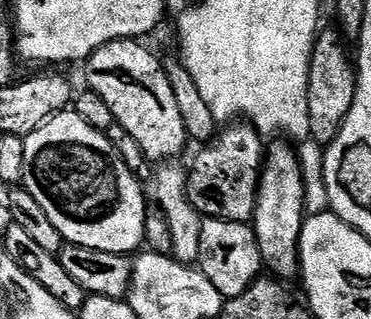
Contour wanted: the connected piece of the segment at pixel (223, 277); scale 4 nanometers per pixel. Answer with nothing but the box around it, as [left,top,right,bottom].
[197,218,264,299]

